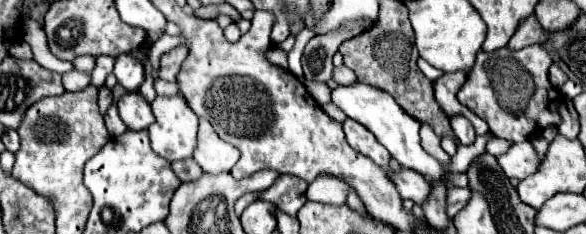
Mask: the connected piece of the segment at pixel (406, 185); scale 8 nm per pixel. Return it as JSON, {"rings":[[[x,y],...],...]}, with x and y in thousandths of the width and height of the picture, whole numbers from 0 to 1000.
{"rings":[[[684,709],[677,726],[664,726],[660,752],[674,786],[674,803],[688,855],[698,846],[708,872],[722,872],[722,855],[732,829],[732,778],[722,769],[722,752],[701,718]]]}

